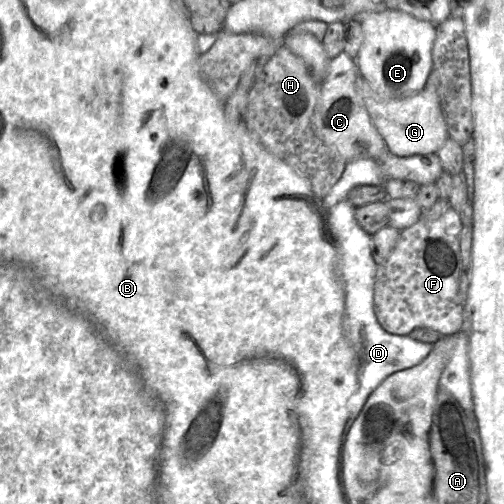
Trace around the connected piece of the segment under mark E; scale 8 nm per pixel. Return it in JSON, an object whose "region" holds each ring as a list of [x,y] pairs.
{"region":[[[400,10],[364,12],[354,17],[362,23],[364,38],[354,58],[359,72],[370,85],[388,97],[400,97],[422,90],[433,69],[432,49],[436,25],[418,20]]]}

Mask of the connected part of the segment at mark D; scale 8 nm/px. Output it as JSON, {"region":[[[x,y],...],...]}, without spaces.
{"region":[[[362,158],[348,161],[340,179],[322,199],[326,212],[326,225],[338,251],[338,268],[344,288],[345,303],[342,319],[343,335],[353,345],[358,358],[357,391],[350,397],[347,407],[349,422],[360,413],[371,393],[390,375],[421,363],[434,344],[413,340],[409,336],[393,335],[379,324],[373,304],[374,280],[377,271],[371,254],[371,236],[361,229],[355,216],[355,206],[348,199],[349,191],[357,185],[384,185],[376,160]]]}

